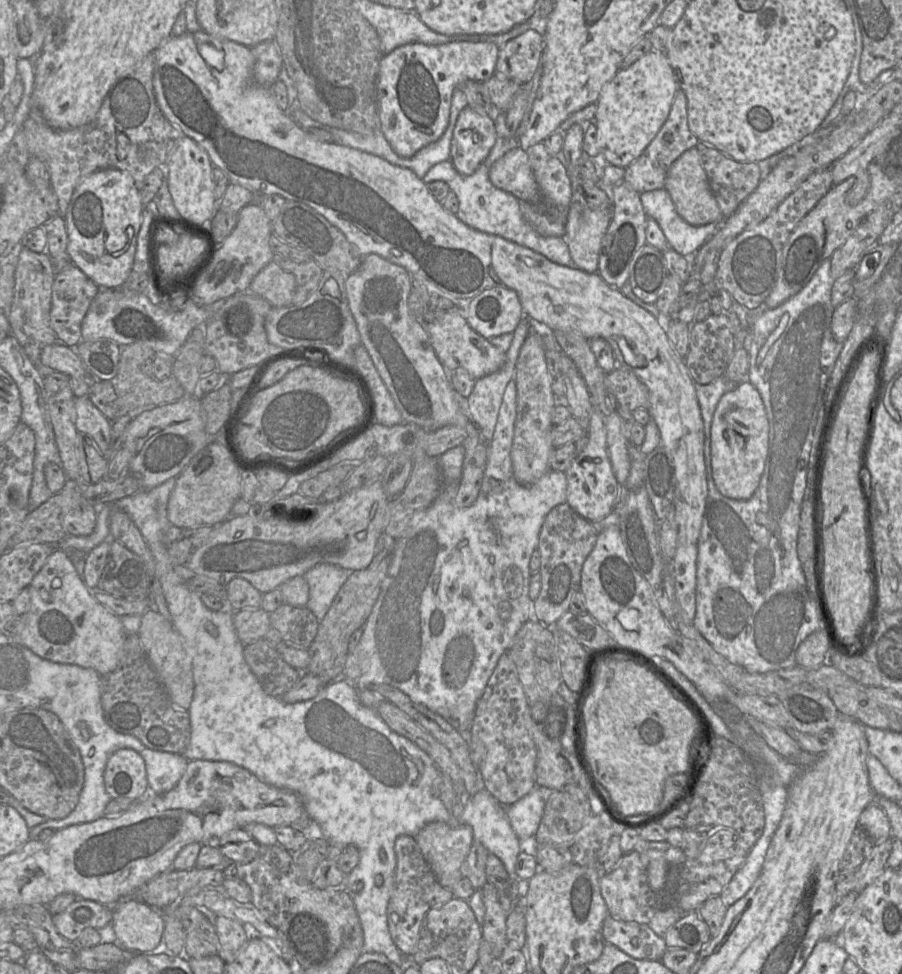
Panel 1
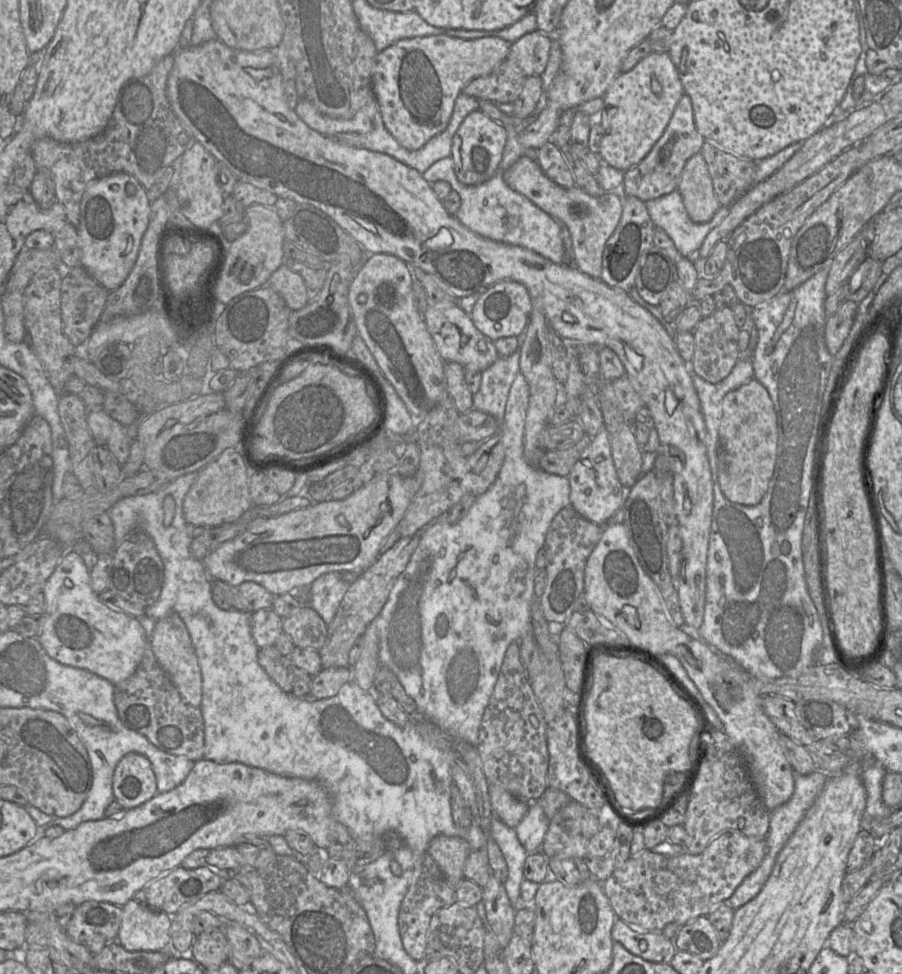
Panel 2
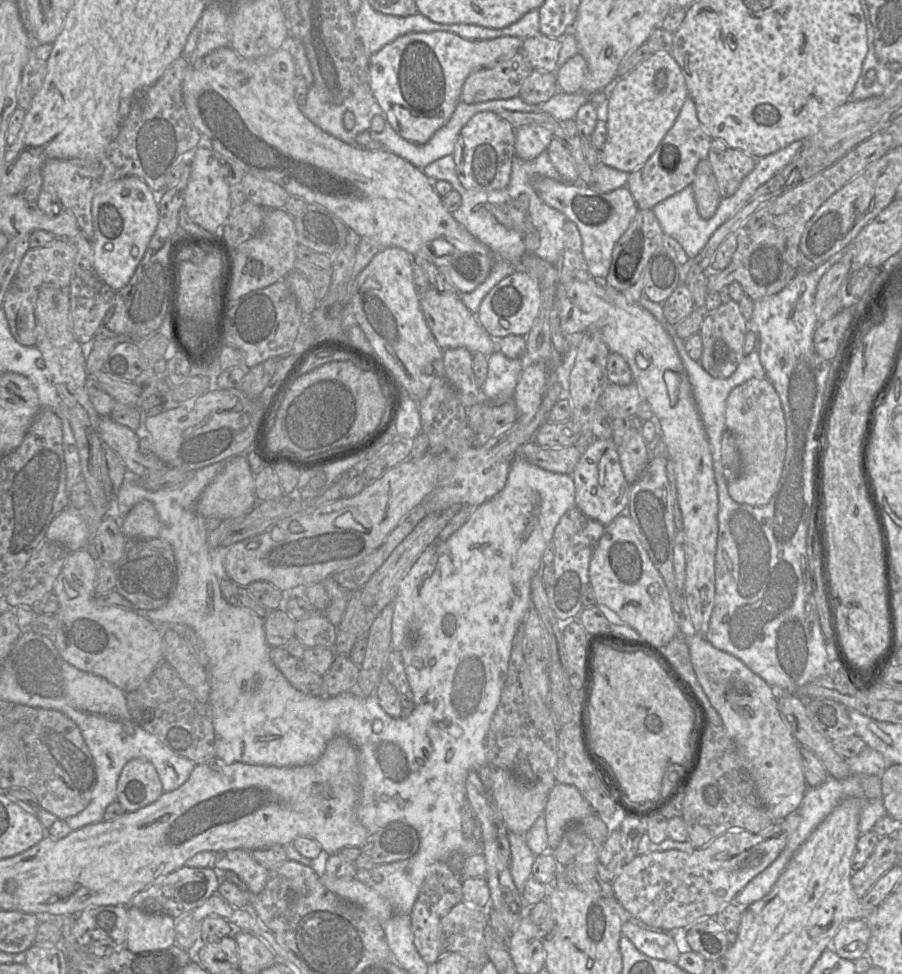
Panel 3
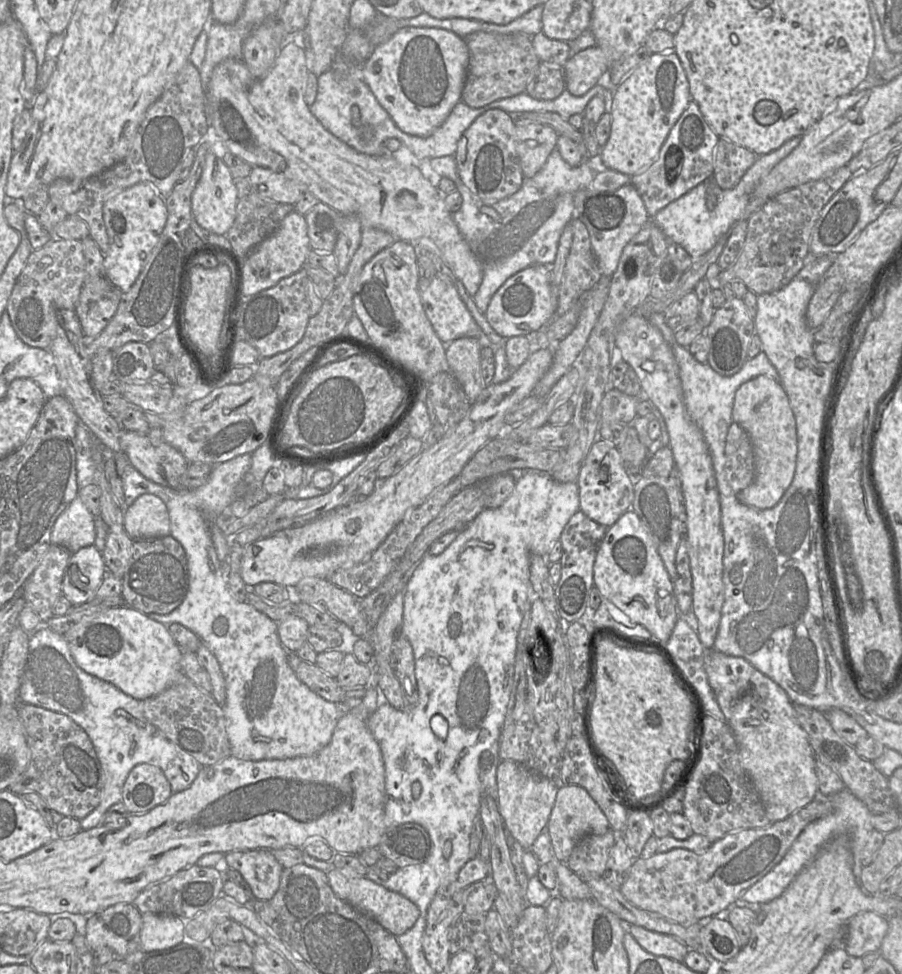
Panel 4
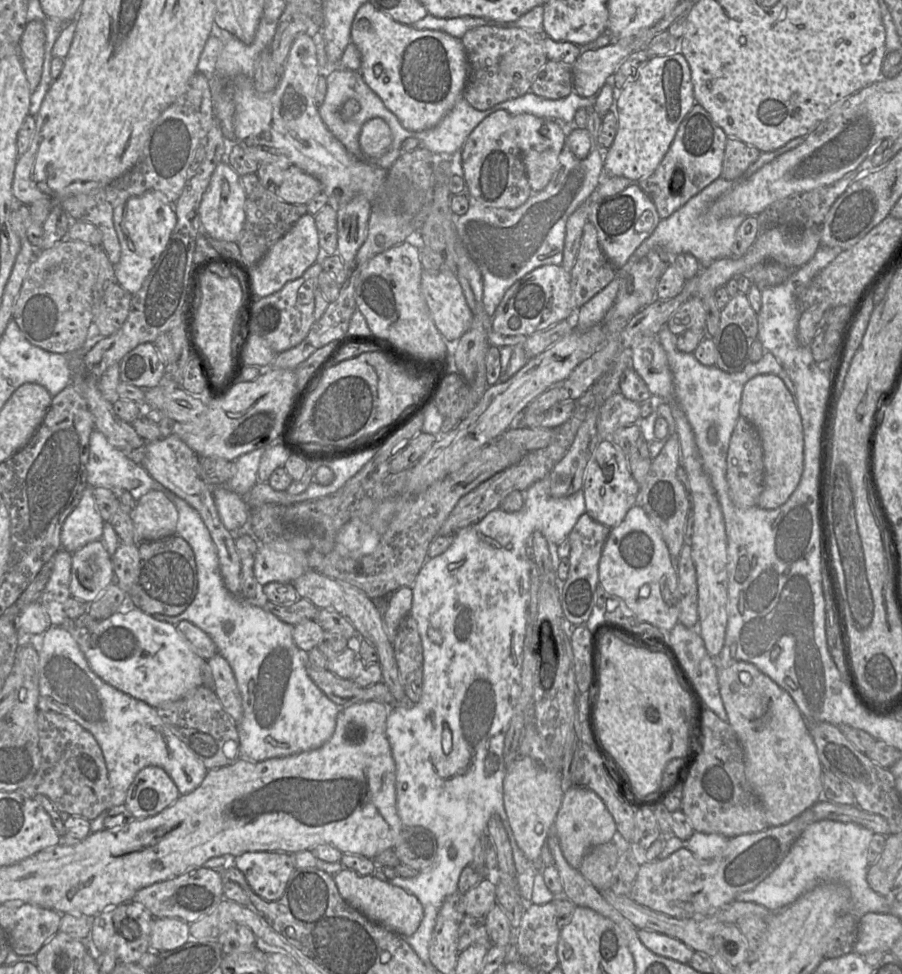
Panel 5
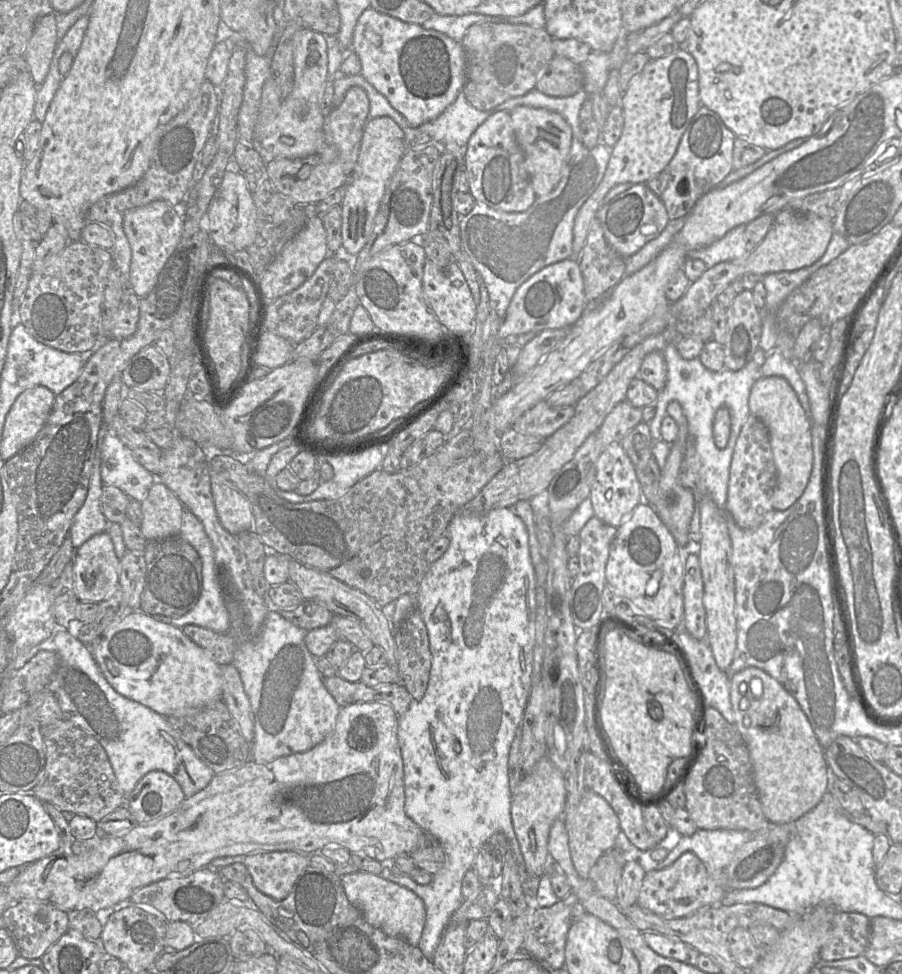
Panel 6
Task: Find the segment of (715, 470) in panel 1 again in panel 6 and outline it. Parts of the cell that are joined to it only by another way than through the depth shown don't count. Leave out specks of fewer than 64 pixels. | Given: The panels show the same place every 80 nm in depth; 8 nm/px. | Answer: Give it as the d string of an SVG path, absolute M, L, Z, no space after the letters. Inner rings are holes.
M781 376L759 378L751 388L748 405L751 414L760 419L768 430L777 470L777 483L771 497L771 503L774 510L784 511L790 508L802 496L812 472L814 456L808 415L801 406L793 388Z

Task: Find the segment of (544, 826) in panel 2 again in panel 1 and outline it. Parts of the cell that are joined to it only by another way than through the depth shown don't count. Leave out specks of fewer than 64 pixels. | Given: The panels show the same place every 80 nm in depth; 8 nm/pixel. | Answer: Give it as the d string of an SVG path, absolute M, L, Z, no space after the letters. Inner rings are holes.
M535 787L506 808L507 818L521 841L531 841L538 831L546 803L546 791Z

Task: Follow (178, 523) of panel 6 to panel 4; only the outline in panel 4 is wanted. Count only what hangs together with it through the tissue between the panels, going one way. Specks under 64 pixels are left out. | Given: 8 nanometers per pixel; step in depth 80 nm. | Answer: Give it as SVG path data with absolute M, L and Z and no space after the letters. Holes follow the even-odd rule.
M143 494L124 512L124 531L133 540L170 535L170 516L165 503L156 495Z

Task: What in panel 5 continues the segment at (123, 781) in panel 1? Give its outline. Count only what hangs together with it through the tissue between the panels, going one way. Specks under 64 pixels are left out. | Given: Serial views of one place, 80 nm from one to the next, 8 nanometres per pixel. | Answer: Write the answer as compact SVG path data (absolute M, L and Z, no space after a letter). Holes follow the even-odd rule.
M147 766L135 776L124 804L134 819L143 819L163 812L180 796L176 784L164 769Z

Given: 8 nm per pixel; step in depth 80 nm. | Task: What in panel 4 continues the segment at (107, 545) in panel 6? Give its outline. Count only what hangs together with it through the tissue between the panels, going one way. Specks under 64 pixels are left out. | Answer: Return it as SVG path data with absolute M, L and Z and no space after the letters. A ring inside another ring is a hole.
M95 545L81 548L70 555L62 594L73 606L84 604L96 596L107 573L102 553Z

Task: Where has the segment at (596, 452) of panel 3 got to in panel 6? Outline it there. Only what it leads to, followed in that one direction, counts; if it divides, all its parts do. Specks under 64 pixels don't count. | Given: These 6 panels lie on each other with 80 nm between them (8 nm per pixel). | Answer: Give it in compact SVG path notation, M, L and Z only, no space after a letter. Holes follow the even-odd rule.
M611 443L603 448L596 463L589 499L593 507L594 516L616 528L643 501L641 486L636 476L634 465L620 443Z

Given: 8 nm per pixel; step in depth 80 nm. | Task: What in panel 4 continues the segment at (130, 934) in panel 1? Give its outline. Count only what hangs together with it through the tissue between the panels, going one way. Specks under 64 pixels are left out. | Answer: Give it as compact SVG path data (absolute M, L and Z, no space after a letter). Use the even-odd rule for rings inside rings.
M142 914L140 950L166 950L185 939L185 921L176 916Z

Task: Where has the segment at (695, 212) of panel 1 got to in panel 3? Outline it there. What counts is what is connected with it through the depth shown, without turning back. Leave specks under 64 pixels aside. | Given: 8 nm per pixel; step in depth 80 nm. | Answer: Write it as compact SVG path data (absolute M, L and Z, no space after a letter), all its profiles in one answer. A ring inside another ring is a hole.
M703 159L698 163L690 185L694 191L699 215L704 219L711 218L722 197L708 159Z

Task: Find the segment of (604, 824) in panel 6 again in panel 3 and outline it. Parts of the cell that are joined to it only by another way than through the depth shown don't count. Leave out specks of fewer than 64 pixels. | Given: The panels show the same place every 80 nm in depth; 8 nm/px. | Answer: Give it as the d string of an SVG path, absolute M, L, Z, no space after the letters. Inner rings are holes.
M556 783L549 791L544 811L549 849L555 849L561 842L567 828L594 814L591 805L579 790L570 784Z

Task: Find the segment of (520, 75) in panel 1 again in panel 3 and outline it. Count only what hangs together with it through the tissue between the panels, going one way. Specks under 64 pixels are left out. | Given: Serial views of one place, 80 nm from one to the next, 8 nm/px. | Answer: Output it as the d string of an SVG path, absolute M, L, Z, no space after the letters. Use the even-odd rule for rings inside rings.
M539 31L534 36L522 39L520 52L524 54L533 69L556 72L560 50L559 39L549 38Z

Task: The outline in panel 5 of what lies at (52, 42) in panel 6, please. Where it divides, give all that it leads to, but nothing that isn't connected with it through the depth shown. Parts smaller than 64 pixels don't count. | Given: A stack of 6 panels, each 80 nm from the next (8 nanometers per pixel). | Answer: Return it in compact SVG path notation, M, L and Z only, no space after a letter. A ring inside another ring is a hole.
M29 21L21 37L20 55L25 75L29 83L29 88L32 93L38 87L43 72L45 39L45 26L43 21Z

